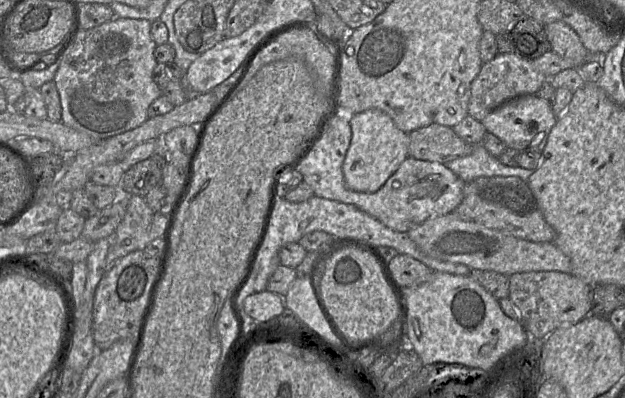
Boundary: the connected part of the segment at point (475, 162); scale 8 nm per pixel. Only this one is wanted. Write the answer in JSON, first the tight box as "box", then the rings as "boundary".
{"box":[445,143,534,182],"boundary":[[[482,143],[475,145],[470,155],[456,158],[445,164],[464,182],[470,182],[480,177],[494,176],[516,176],[527,182],[534,172],[531,169],[502,164],[498,158],[492,156],[485,149]]]}

